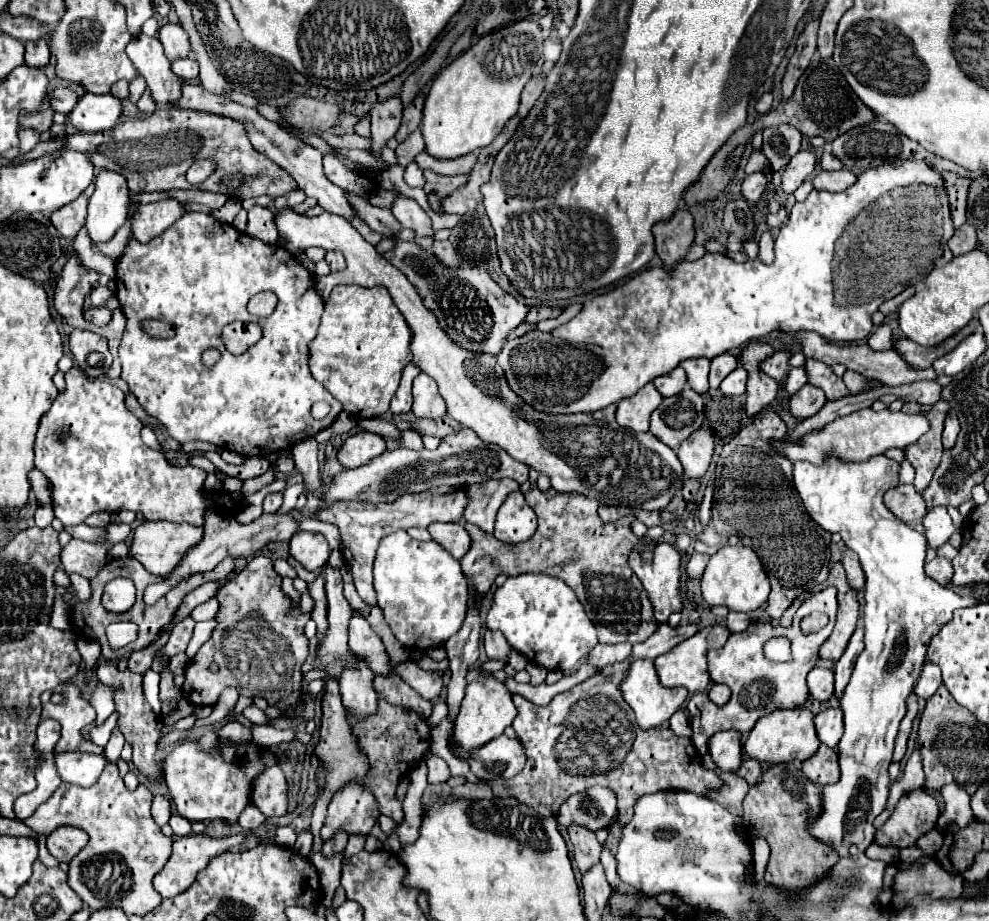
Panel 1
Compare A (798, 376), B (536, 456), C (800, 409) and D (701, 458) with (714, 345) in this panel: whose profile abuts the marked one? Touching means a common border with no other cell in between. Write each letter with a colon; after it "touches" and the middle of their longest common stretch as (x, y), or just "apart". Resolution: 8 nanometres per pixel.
A: apart
B: touches (530, 404)
C: apart
D: apart

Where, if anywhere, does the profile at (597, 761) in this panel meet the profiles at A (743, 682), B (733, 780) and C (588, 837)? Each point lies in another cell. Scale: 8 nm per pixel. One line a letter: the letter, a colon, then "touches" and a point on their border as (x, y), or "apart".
A: touches (695, 747)
B: touches (716, 773)
C: apart

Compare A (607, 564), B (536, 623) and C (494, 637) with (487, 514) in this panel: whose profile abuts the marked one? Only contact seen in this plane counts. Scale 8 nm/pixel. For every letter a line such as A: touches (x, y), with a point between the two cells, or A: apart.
A: touches (479, 528)
B: apart
C: apart

